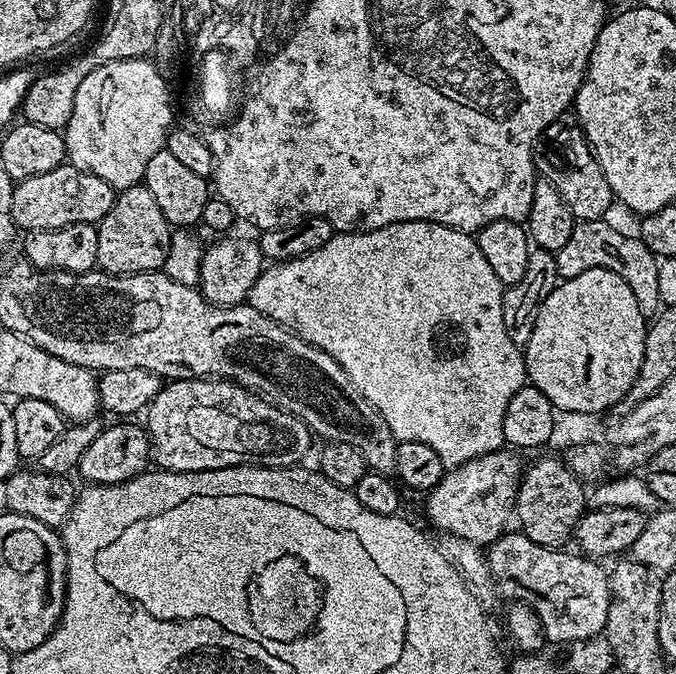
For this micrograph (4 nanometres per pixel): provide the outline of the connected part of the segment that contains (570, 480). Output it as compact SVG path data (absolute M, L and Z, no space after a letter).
M544 456L541 460L536 460L532 465L523 469L523 476L520 479L520 486L516 494L514 507L515 519L520 519L519 527L522 529L526 538L530 542L538 542L538 546L547 548L563 549L567 540L573 539L577 524L580 523L586 511L586 490L585 485L578 479L575 474L564 463L563 459L552 456Z

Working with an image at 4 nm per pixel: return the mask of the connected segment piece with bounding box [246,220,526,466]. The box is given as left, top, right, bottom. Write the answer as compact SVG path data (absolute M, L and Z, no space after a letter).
M411 220L382 226L380 230L334 234L330 242L326 242L326 246L310 254L302 254L302 258L273 263L263 269L253 288L249 290L246 300L274 322L283 324L285 328L291 328L307 344L315 344L318 350L330 354L330 358L334 358L334 362L338 362L342 370L348 371L350 382L356 384L356 389L361 392L362 398L366 398L366 402L370 402L374 410L384 415L384 421L392 427L397 437L414 442L426 442L426 446L438 450L438 458L455 466L505 447L502 418L506 418L506 406L510 406L510 398L518 394L518 390L526 380L521 345L510 342L510 338L506 335L506 322L502 322L504 290L505 286L500 284L498 275L494 274L493 267L486 262L486 257L480 251L477 241L472 239L469 233L453 232L450 226L431 224L425 220Z

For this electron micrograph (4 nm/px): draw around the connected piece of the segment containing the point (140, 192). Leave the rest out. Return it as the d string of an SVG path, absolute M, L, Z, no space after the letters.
M143 182L121 188L116 193L115 202L98 225L96 268L112 276L161 271L170 254L173 231L166 214L162 214L158 201L150 195L150 190Z

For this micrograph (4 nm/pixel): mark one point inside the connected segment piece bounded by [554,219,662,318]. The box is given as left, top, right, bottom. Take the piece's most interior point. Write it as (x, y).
(593, 244)

